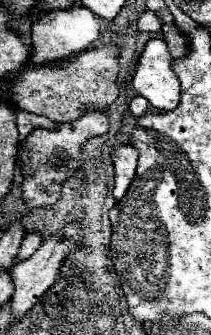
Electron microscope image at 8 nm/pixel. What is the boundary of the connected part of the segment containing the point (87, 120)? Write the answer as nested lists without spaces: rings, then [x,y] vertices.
[[[90,111],[78,117],[72,123],[62,123],[58,129],[48,131],[48,129],[34,129],[22,147],[20,153],[20,165],[22,165],[22,191],[24,191],[24,201],[32,207],[38,205],[52,205],[60,197],[60,183],[80,167],[80,145],[96,135],[102,135],[108,131],[108,115],[104,111]]]

